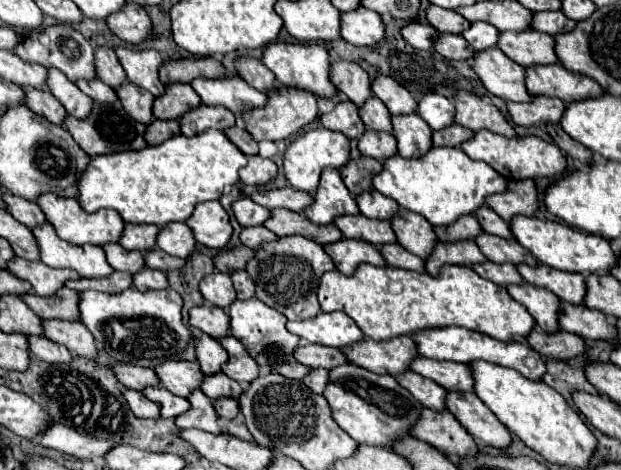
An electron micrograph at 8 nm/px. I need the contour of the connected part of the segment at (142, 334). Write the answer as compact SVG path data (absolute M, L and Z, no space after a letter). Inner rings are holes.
M130 288L120 294L82 292L80 294L80 322L88 326L96 342L116 360L170 360L176 358L194 340L192 328L182 320L182 298L172 288L158 292L140 292Z

